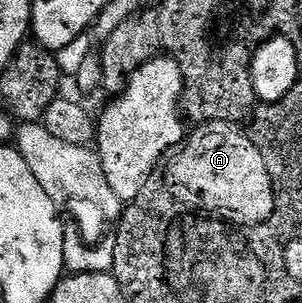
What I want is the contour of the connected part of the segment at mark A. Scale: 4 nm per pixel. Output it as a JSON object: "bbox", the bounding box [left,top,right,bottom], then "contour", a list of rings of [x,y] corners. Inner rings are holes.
{"bbox":[164,121,274,223],"contour":[[[208,121],[185,137],[174,161],[165,165],[164,181],[171,194],[187,209],[225,211],[228,219],[261,220],[265,223],[274,212],[272,178],[264,154],[236,124]]]}

